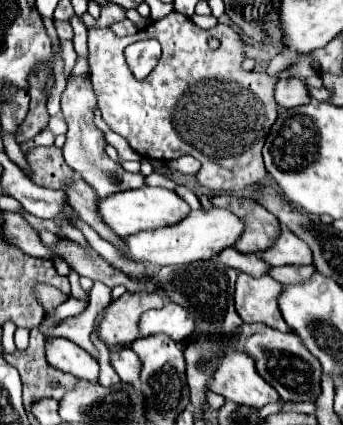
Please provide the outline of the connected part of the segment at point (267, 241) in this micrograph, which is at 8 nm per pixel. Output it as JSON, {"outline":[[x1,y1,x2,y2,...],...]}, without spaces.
{"outline":[[215,195,211,197,211,203,215,207,231,209,235,215,245,219,247,223,245,233,239,237,239,243,235,243,235,249,241,253,265,251,281,235,279,219,271,215,267,209,263,209,259,203,255,203,253,199,237,195]]}

